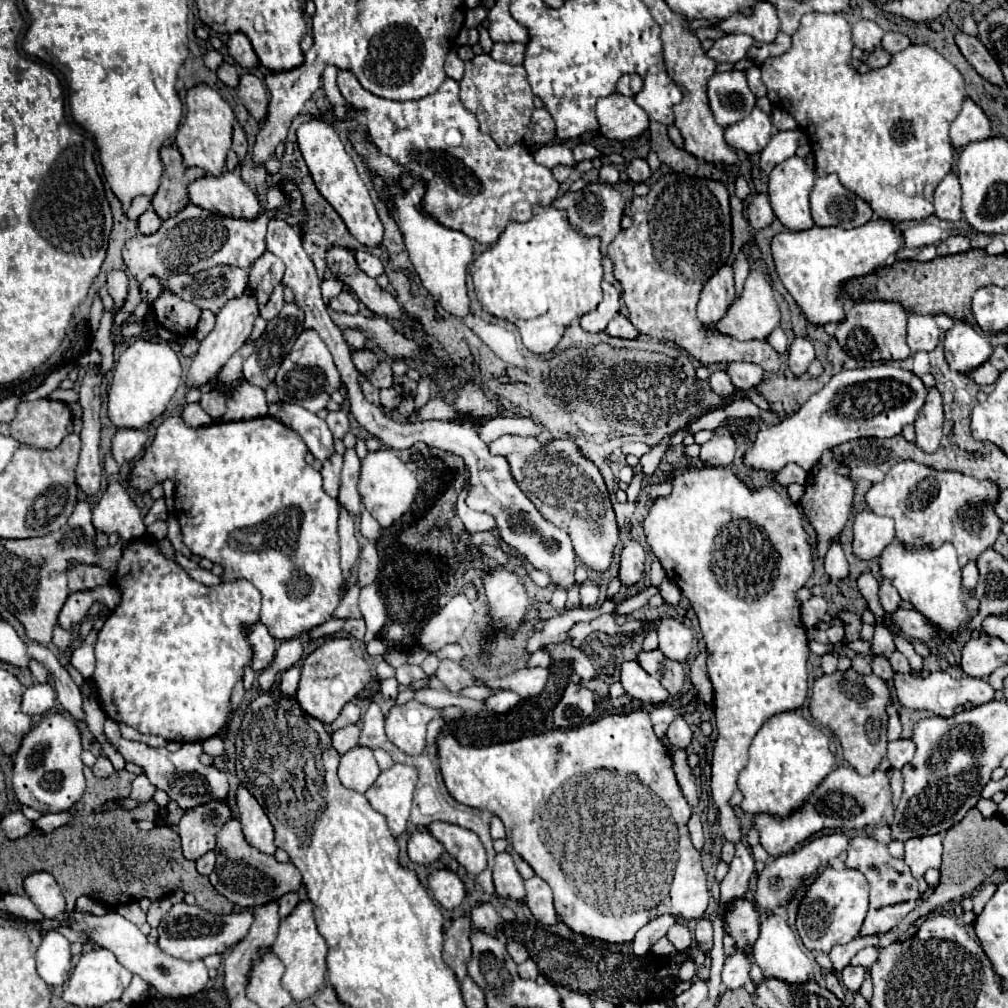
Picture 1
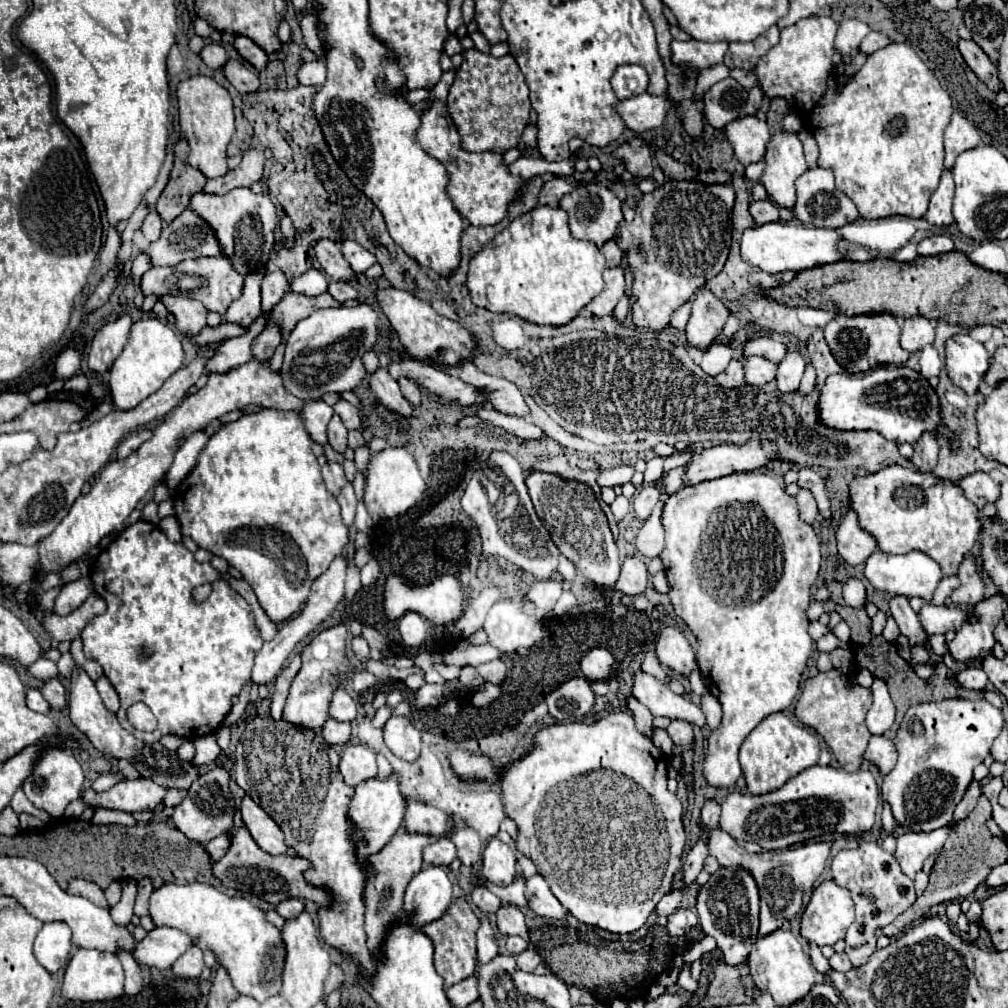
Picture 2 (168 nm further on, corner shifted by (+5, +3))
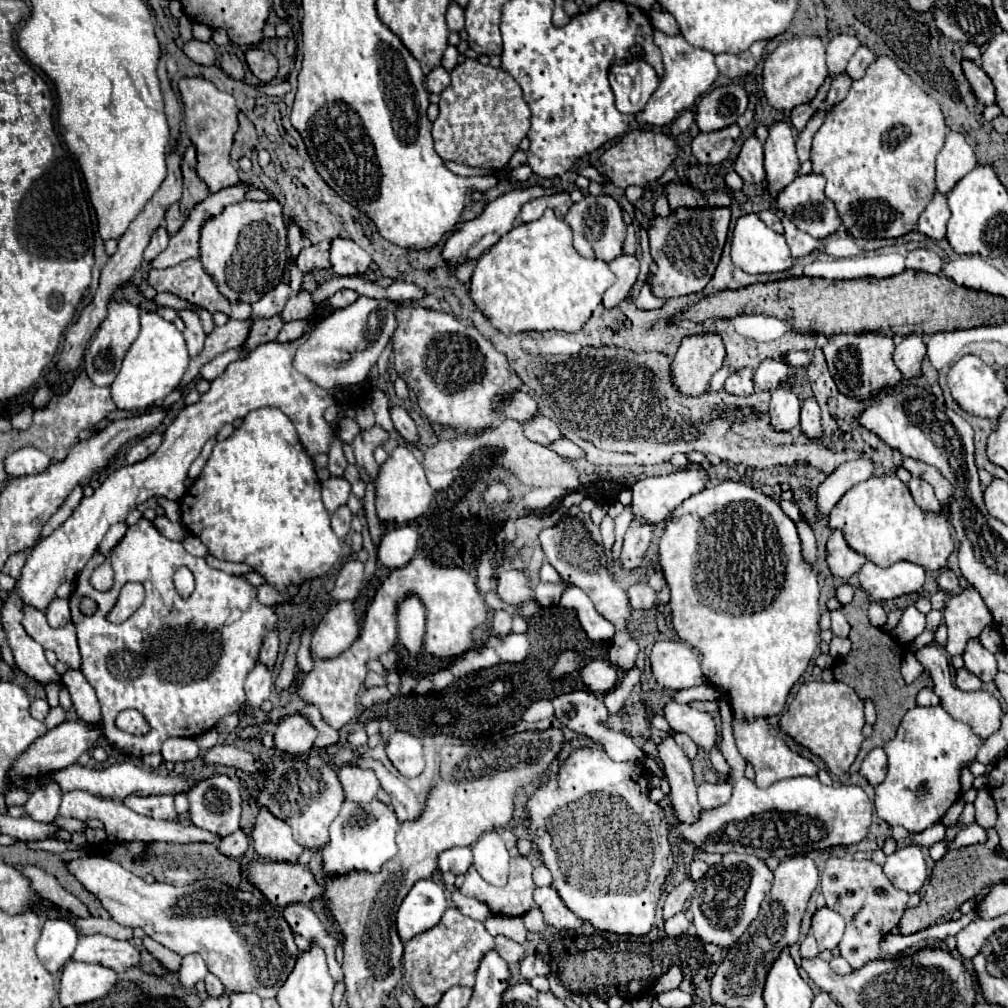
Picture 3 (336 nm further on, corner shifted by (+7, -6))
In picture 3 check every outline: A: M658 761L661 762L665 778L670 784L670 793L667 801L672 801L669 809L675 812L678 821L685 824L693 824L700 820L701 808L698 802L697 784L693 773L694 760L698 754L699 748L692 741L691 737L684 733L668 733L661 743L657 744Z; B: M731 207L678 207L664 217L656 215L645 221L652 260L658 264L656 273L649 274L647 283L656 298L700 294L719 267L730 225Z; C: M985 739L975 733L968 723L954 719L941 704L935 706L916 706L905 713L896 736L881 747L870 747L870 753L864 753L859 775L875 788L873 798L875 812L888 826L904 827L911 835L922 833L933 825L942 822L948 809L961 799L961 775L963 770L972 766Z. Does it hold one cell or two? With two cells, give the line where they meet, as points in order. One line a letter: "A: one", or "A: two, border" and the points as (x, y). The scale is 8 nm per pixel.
A: two, border (672, 734), (674, 742), (690, 760)
B: one
C: two, border (883, 748), (882, 750), (887, 759), (887, 772), (875, 788)

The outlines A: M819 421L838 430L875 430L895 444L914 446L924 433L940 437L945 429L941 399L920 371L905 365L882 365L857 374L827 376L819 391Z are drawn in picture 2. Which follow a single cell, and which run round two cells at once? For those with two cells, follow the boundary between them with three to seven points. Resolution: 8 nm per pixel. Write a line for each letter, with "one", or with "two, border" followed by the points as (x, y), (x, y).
A: one

